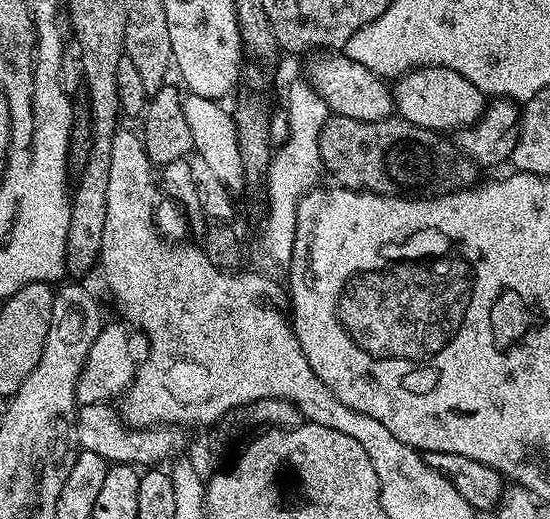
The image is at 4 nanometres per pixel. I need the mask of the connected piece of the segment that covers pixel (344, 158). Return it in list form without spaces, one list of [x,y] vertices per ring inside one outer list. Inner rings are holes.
[[[333,115],[320,135],[320,157],[324,163],[323,171],[333,172],[339,187],[352,188],[356,192],[373,192],[379,196],[435,198],[446,196],[449,192],[458,192],[461,188],[471,188],[478,180],[476,161],[465,156],[451,139],[399,118],[358,122],[358,118]]]

